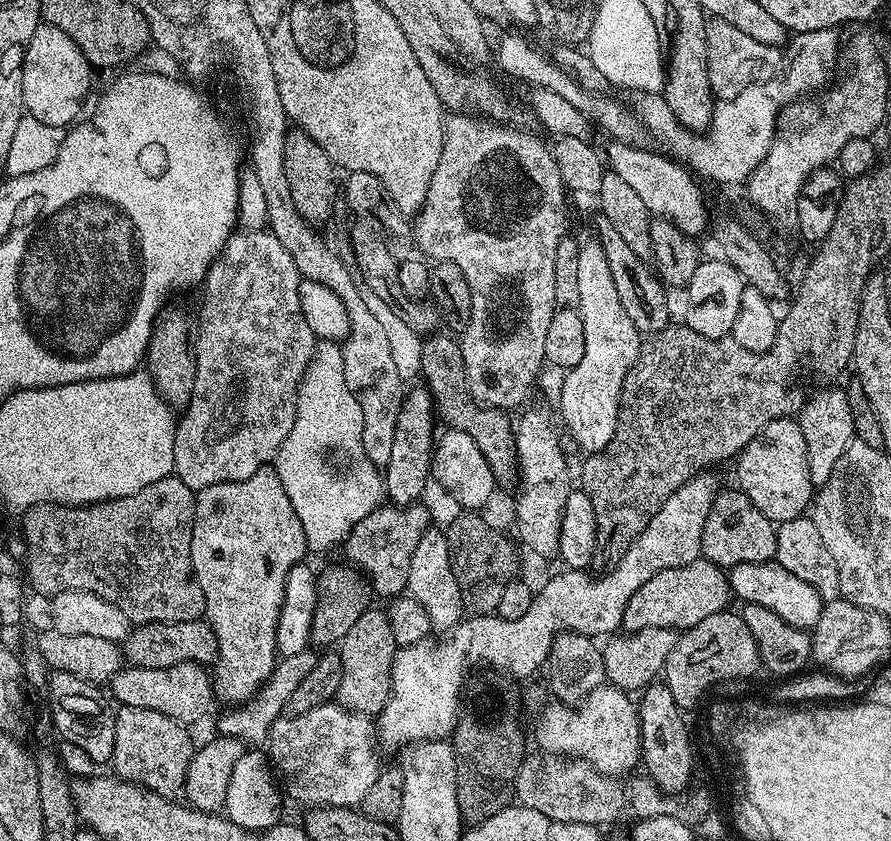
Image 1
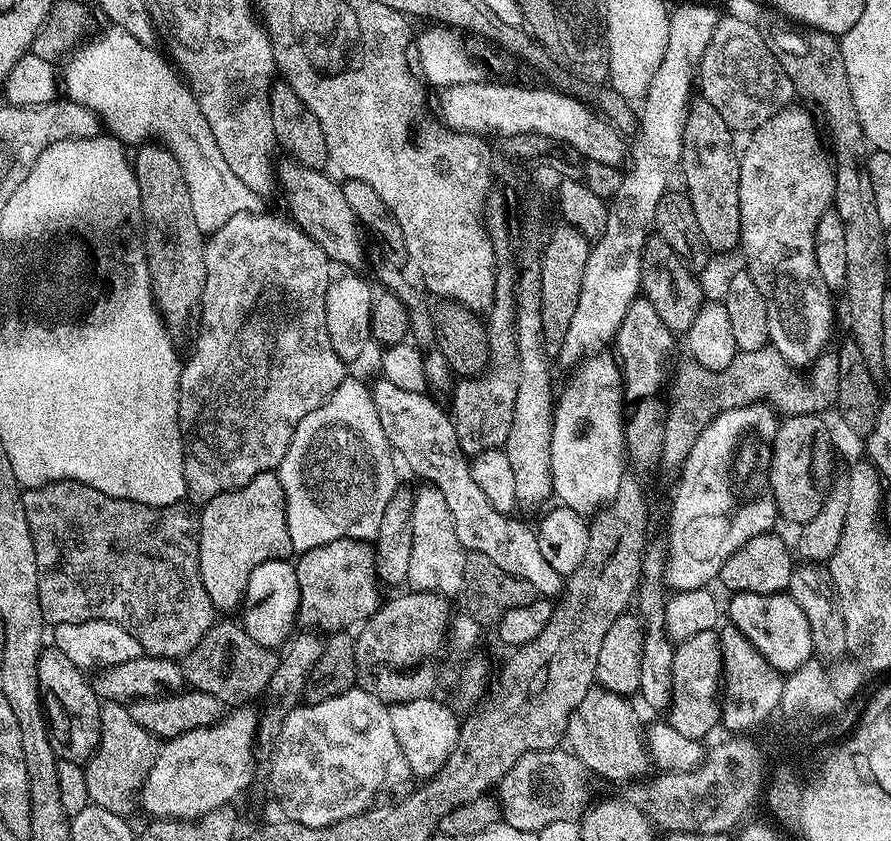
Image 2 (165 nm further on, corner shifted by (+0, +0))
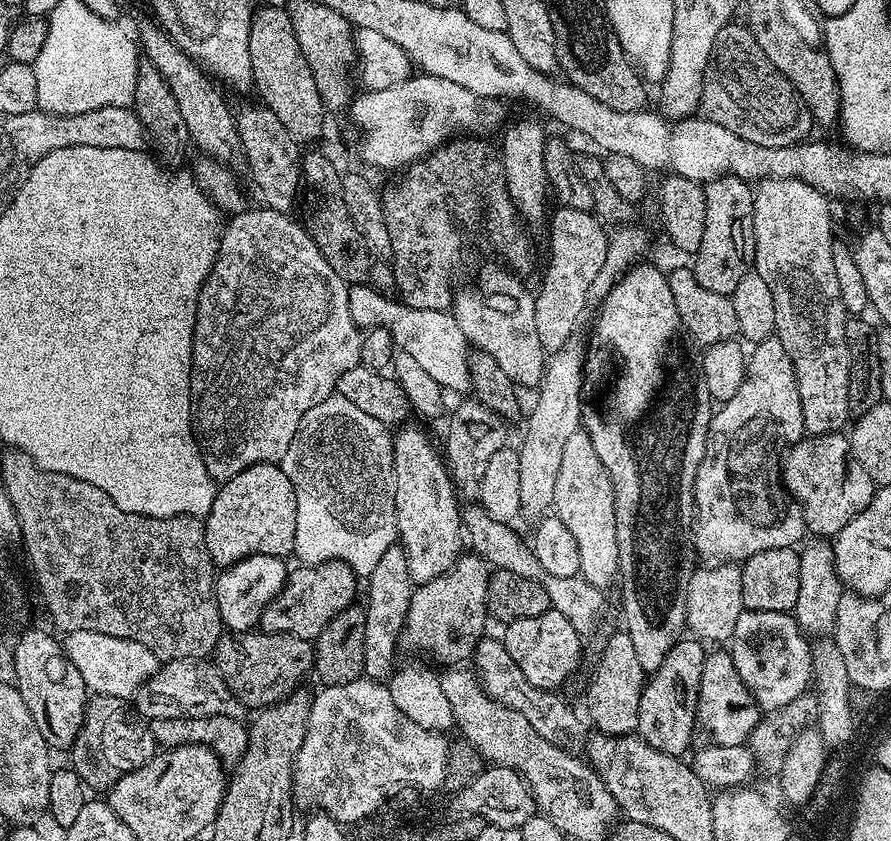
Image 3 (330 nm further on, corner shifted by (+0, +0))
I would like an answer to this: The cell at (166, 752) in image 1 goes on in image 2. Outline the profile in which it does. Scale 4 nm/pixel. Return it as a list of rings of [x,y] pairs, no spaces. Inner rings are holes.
[[[104,702],[100,705],[100,741],[96,753],[83,765],[86,774],[86,790],[91,803],[102,810],[110,810],[125,818],[137,810],[141,792],[154,766],[158,749],[157,741],[134,718],[120,702]]]

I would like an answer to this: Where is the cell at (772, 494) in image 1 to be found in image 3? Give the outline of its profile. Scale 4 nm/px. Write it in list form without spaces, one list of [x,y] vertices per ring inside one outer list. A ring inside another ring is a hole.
[[[843,431],[827,432],[821,436],[805,435],[787,449],[782,461],[782,479],[789,496],[800,507],[804,527],[816,538],[835,538],[856,514],[863,510],[872,500],[874,485],[870,474],[857,462],[852,454],[849,437]]]

